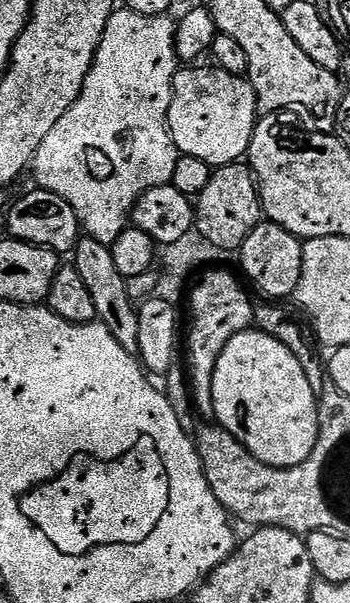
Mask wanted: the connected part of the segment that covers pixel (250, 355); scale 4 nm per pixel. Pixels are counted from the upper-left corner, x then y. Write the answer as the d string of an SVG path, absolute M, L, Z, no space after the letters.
M255 327L245 328L244 332L234 335L234 339L230 339L230 343L226 343L218 355L218 363L214 367L212 402L214 417L219 425L230 431L253 456L266 465L294 468L303 464L314 451L320 430L318 391L310 387L310 379L306 379L302 363L294 359L294 351Z

